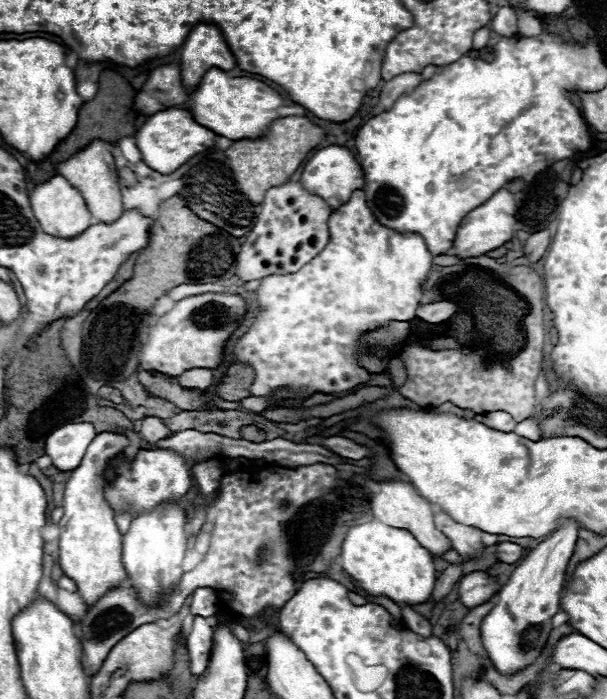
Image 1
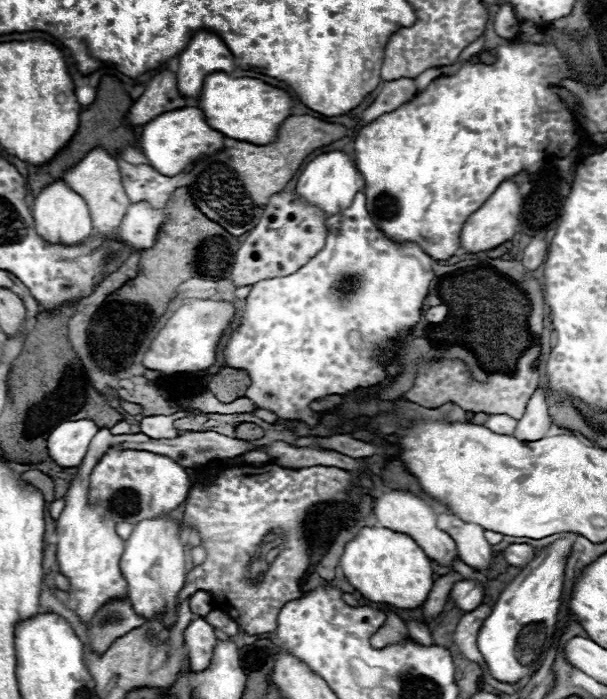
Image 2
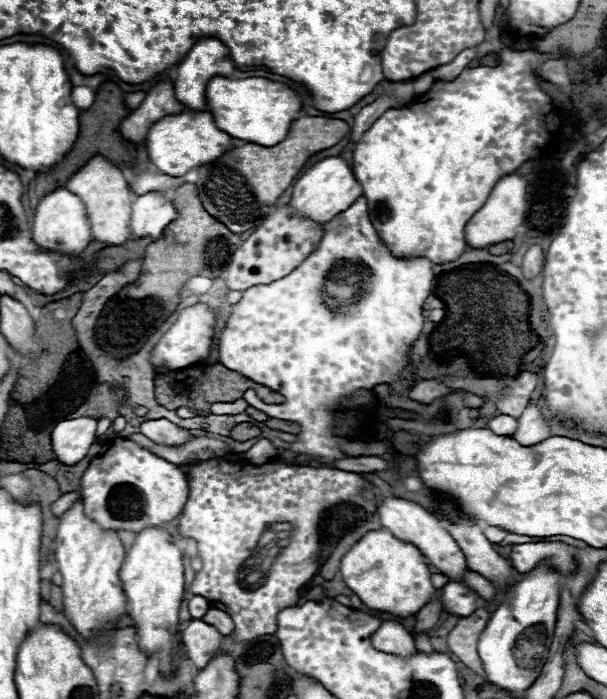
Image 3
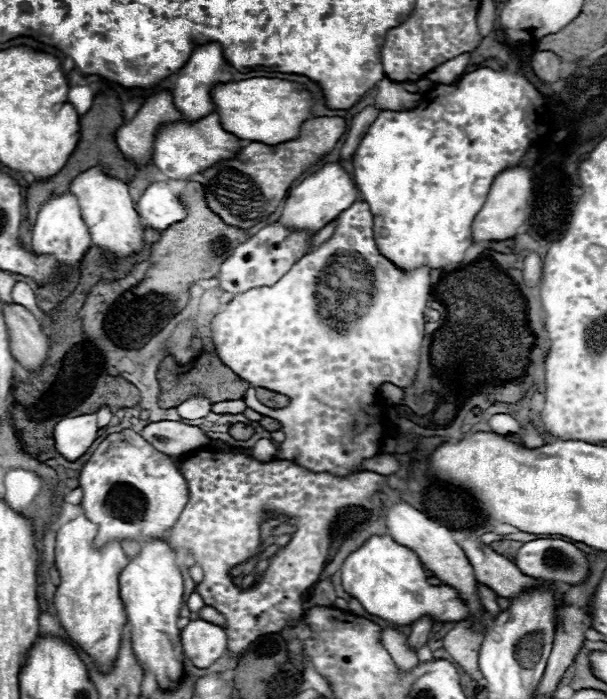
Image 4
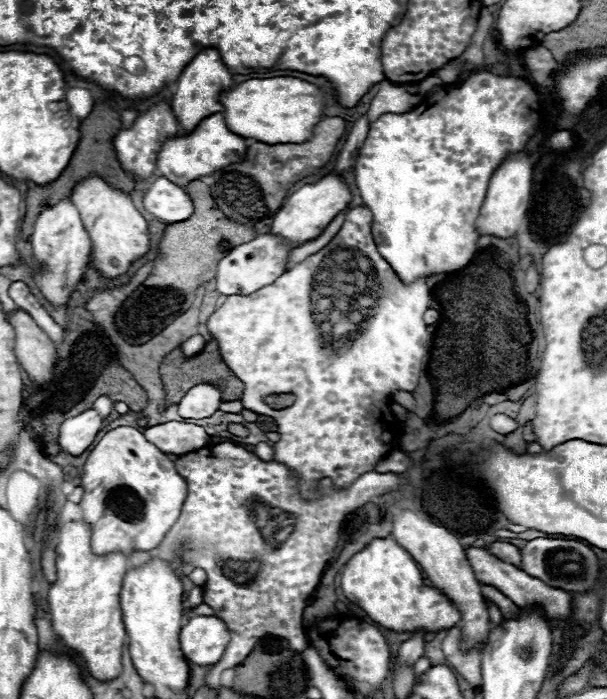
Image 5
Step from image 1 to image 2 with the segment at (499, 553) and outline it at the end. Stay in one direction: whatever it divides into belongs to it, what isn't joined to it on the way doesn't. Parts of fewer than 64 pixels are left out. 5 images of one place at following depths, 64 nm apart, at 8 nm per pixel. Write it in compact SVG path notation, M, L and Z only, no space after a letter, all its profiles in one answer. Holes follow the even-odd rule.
M510 544L504 548L504 560L512 566L524 566L524 562L530 562L540 550L534 550L528 544Z

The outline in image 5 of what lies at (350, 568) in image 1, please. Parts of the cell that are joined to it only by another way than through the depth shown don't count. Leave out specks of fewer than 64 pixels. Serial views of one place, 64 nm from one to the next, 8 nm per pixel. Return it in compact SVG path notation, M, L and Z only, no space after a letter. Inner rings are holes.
M374 538L364 550L344 564L342 592L374 622L394 632L412 632L418 628L436 632L456 626L462 618L460 610L446 594L424 584L418 562L390 538Z

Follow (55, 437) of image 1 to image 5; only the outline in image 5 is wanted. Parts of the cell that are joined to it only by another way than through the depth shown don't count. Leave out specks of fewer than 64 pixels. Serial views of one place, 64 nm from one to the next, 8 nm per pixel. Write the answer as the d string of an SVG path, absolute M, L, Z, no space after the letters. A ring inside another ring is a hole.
M94 408L86 410L84 414L68 418L60 424L58 444L64 452L78 456L94 442L100 428L102 428L102 418L98 416L98 412Z

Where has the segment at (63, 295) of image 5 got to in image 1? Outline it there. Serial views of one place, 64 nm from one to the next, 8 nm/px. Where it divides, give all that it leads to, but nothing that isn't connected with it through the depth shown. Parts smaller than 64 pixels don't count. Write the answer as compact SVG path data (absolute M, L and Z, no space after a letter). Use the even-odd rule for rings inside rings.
M54 174L50 180L42 182L42 184L36 184L32 190L30 190L30 204L32 204L32 210L42 226L42 230L46 234L52 234L52 236L62 236L62 238L72 238L76 234L82 234L92 222L92 214L86 206L86 200L82 198L82 194L60 174Z

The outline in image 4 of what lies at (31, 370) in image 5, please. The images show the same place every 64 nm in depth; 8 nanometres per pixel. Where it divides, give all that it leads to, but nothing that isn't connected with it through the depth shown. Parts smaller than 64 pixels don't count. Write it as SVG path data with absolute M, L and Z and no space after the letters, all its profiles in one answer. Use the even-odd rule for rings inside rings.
M14 302L2 304L2 314L10 336L12 356L28 370L40 368L50 352L50 344L38 320L24 306Z

